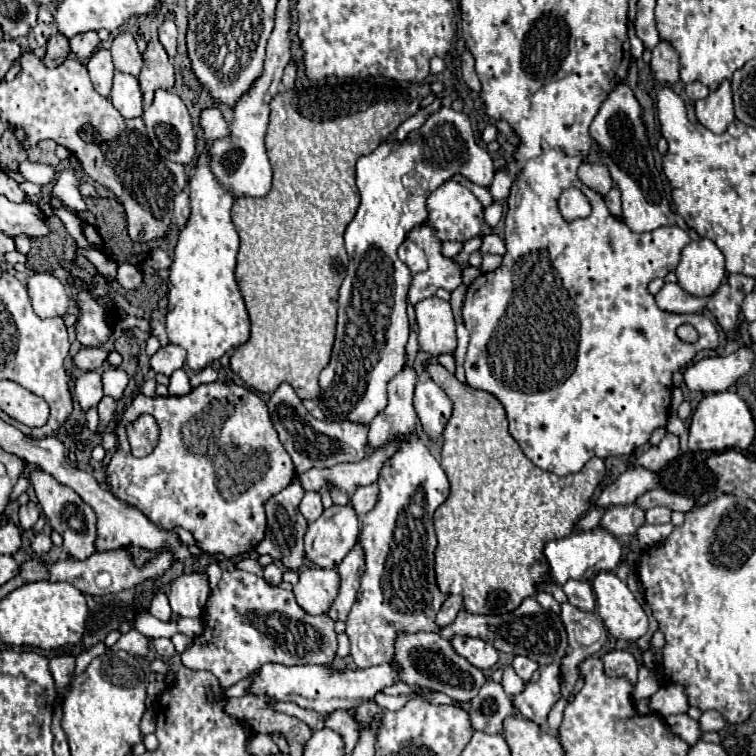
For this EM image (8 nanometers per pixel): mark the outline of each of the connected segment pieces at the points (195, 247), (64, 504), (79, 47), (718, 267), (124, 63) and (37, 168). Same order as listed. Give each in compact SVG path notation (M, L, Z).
M208 106L200 110L198 120L204 132L208 152L198 156L194 174L188 180L192 212L174 248L174 262L170 266L172 286L168 292L166 314L168 340L188 352L186 362L194 372L206 368L208 364L224 356L228 350L244 344L250 336L248 312L234 278L236 254L240 246L236 228L230 218L234 196L224 184L220 184L220 180L210 168L210 146L214 140L230 136L230 124L226 122L222 108L218 106Z
M38 470L38 472L30 474L30 480L32 480L32 486L36 490L36 496L40 500L40 506L44 510L50 526L56 532L60 532L64 538L62 550L68 556L78 558L78 560L86 560L90 554L94 554L96 552L96 548L94 548L94 542L96 542L96 514L94 514L94 510L72 488L66 488L64 484L54 482L54 478L50 474L42 474Z
M84 32L84 34L76 34L70 38L70 46L74 56L78 56L80 60L86 60L92 56L92 52L98 48L100 38L96 32Z
M708 238L690 242L682 250L682 260L676 268L676 276L678 286L688 294L698 298L712 296L726 278L724 256Z
M120 32L112 40L112 58L114 58L114 68L120 72L128 72L132 76L140 74L142 68L142 54L136 48L136 40L132 38L130 32Z
M22 162L18 166L18 172L32 184L38 184L38 186L44 186L44 184L50 184L52 178L54 178L54 168L52 166L46 166L46 164L40 164L40 162Z

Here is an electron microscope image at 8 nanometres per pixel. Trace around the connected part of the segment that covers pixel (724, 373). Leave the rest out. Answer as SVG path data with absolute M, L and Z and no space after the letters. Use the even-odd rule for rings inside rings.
M746 346L728 356L702 358L684 370L684 384L692 392L724 392L752 368L752 362L754 354Z

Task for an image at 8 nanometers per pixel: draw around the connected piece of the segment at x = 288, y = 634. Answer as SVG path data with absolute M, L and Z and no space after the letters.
M224 570L218 588L210 594L204 614L204 632L194 640L194 646L182 652L182 664L190 670L208 670L212 672L222 688L230 688L250 672L256 672L262 664L278 662L284 666L304 666L304 664L330 664L336 658L338 640L334 632L334 620L326 614L310 616L304 612L292 590L282 590L280 586L268 584L262 576L244 572L244 570Z

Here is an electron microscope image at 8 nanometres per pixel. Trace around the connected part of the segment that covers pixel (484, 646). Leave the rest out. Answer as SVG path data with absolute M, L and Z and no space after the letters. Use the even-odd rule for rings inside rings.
M454 636L452 646L460 656L464 656L470 664L474 664L480 670L488 670L498 662L496 648L484 640L468 638L468 636Z

